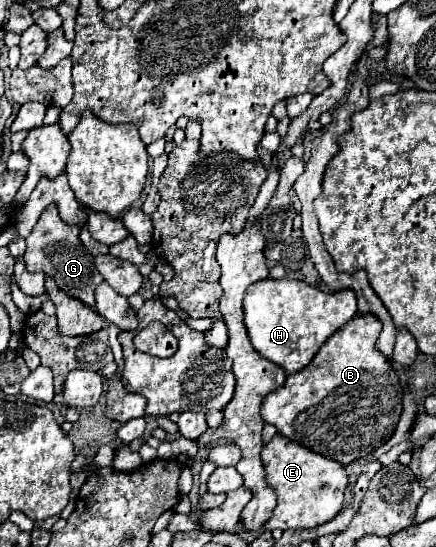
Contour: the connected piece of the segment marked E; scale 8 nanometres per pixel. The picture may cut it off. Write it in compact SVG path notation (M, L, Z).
M279 434L263 446L261 460L267 472L267 482L277 492L277 508L273 510L273 516L267 522L265 530L309 530L329 522L343 508L345 488L349 482L343 464L327 460L325 456L315 454Z

